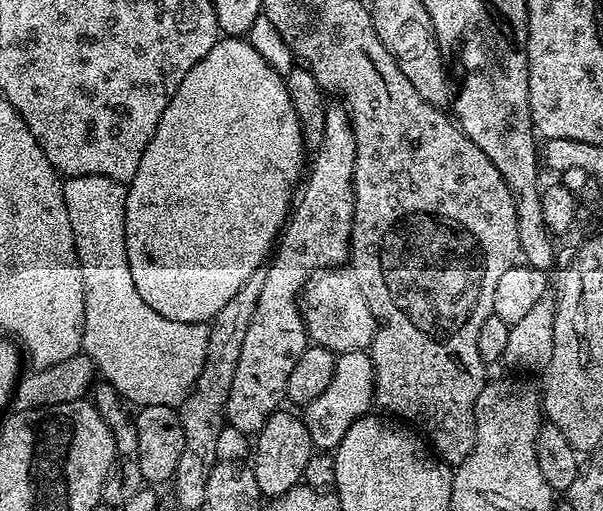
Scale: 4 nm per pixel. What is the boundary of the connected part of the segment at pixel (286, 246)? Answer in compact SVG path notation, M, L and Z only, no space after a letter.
M342 103L330 105L325 114L325 136L321 146L314 149L315 161L310 161L305 183L294 201L289 219L277 241L277 247L266 265L265 286L261 289L261 298L257 302L257 311L249 330L245 333L245 342L241 342L241 359L237 361L237 374L233 374L233 386L229 386L229 398L225 409L228 425L246 434L257 434L265 422L275 412L280 411L286 397L286 383L289 374L304 350L308 348L307 328L303 325L301 311L301 293L311 273L325 268L338 268L348 263L351 254L351 231L353 230L353 210L355 209L355 187L353 170L355 169L355 139L351 129L351 120Z

